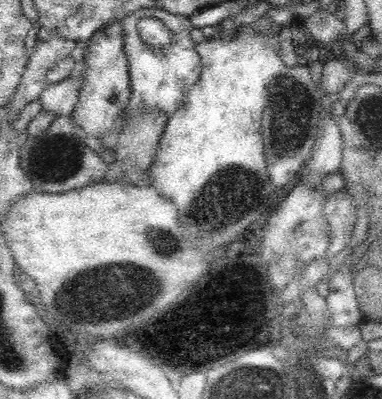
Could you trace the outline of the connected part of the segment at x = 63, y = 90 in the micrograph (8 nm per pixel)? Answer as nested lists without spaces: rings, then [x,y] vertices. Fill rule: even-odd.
[[[84,52],[84,60],[75,62],[72,72],[68,78],[60,80],[54,84],[47,84],[44,92],[39,96],[44,112],[53,112],[56,116],[68,116],[72,114],[77,103],[77,96],[79,95],[79,88],[83,79],[83,68],[85,67],[85,58],[87,52]]]

